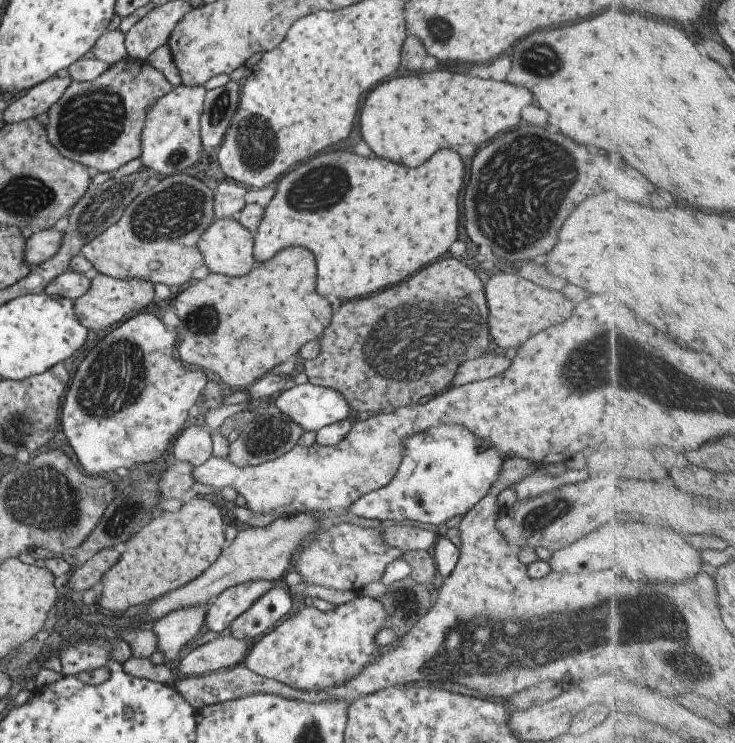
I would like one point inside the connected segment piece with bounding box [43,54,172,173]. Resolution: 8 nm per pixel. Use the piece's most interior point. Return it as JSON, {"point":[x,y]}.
{"point":[98,123]}

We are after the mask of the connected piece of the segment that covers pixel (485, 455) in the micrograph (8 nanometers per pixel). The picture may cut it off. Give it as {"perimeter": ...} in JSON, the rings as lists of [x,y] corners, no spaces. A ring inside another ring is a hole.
{"perimeter":[[[431,427],[406,439],[398,469],[389,484],[360,496],[350,506],[350,512],[361,518],[411,520],[437,526],[475,506],[500,477],[502,462],[494,448],[481,449],[478,438],[463,427]]]}

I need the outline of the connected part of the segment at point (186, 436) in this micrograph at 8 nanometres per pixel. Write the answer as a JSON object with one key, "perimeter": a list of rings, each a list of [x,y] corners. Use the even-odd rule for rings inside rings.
{"perimeter":[[[192,425],[182,430],[171,446],[176,462],[198,467],[211,457],[209,432],[201,425]]]}

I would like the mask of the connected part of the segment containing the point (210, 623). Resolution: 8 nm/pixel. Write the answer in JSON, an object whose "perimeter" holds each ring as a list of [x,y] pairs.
{"perimeter":[[[247,581],[227,588],[207,605],[205,626],[213,632],[222,634],[234,618],[245,612],[260,596],[272,588],[271,581]]]}

